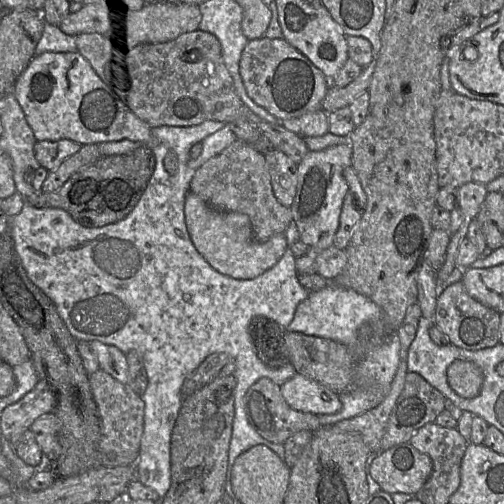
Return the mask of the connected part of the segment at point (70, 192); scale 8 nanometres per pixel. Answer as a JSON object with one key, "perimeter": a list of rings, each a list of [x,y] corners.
{"perimeter":[[[146,146],[125,154],[102,156],[74,172],[57,190],[36,191],[26,198],[26,203],[37,208],[63,209],[84,227],[112,224],[125,218],[137,205],[148,186],[155,164],[153,151]]]}

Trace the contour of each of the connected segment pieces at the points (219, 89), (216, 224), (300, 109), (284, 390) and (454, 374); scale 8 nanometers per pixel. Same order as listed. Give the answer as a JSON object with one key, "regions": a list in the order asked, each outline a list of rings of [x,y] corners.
{"regions":[[[[195,30],[162,42],[120,40],[99,33],[75,36],[77,51],[89,62],[96,74],[131,106],[135,114],[151,127],[183,127],[202,124],[205,121],[219,121],[225,124],[242,119],[258,129],[272,143],[275,150],[300,163],[307,154],[304,138],[287,130],[281,123],[269,123],[256,115],[237,95],[233,80],[222,59],[221,45],[211,33]]],[[[193,193],[186,196],[184,214],[188,234],[196,250],[213,269],[234,279],[256,278],[274,266],[289,248],[285,233],[258,242],[247,215],[211,208]]],[[[283,37],[250,40],[242,51],[239,71],[249,97],[279,122],[321,109],[331,85],[330,80]]],[[[299,373],[281,385],[281,393],[291,408],[317,416],[335,414],[342,408],[339,394]]],[[[455,360],[447,368],[447,382],[463,398],[474,398],[483,384],[483,372],[475,363]]]]}

